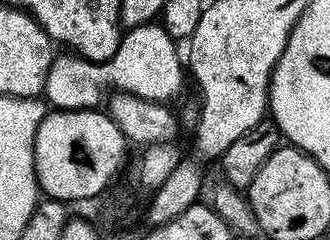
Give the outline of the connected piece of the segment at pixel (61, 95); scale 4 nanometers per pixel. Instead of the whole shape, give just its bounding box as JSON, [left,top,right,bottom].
[45,21,186,110]

